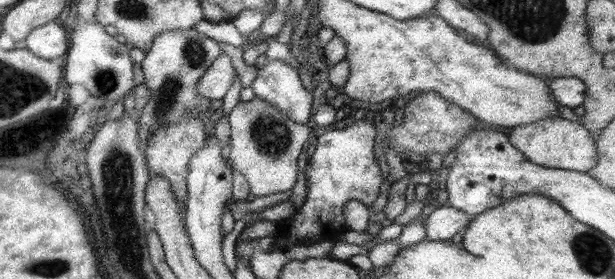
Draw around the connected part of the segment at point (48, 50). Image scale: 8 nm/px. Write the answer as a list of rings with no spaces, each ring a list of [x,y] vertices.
[[[50,21],[33,28],[24,44],[34,56],[46,60],[63,59],[69,47],[69,34],[64,26]]]

